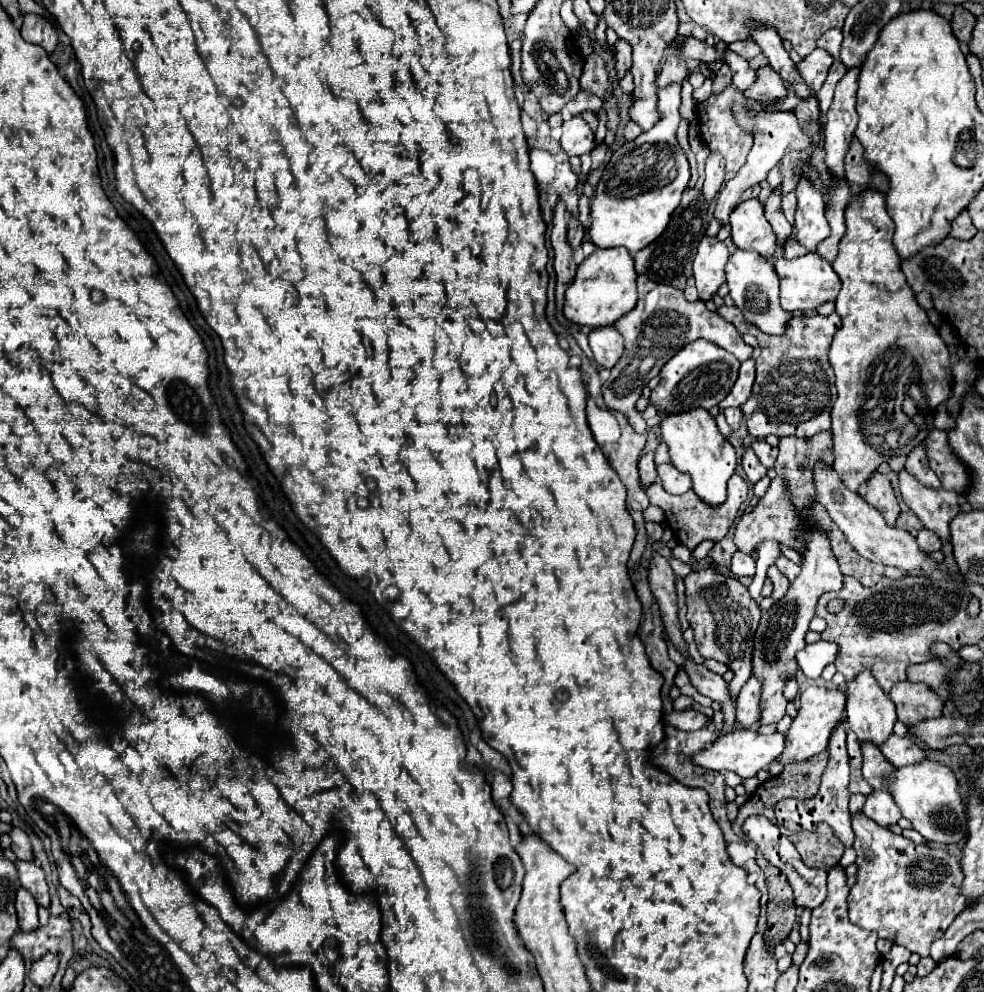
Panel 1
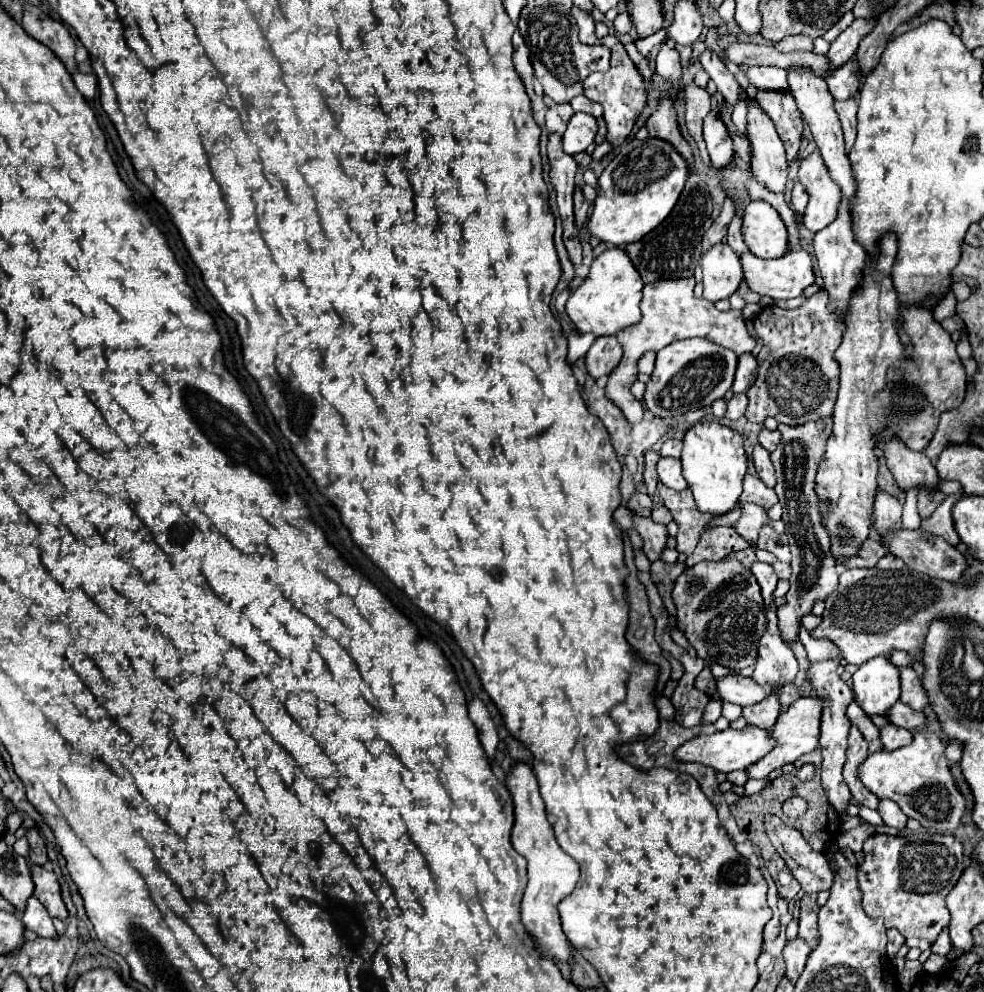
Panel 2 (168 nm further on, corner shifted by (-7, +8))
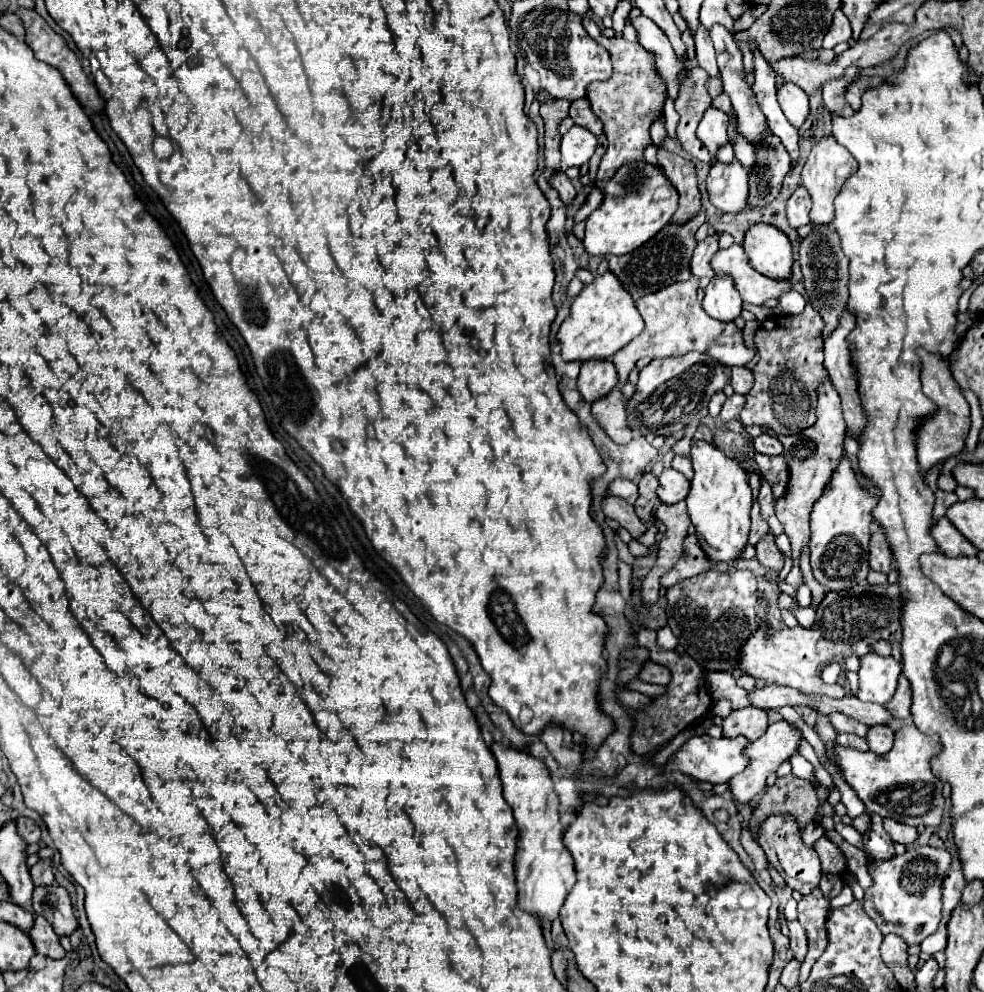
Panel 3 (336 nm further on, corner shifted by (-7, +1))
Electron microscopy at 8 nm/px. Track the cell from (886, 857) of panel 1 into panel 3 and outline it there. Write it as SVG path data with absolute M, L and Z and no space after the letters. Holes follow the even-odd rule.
M908 844L904 854L888 860L872 860L868 872L872 886L864 892L864 910L882 934L898 934L908 946L934 934L942 918L942 882L950 870L952 854L946 848Z

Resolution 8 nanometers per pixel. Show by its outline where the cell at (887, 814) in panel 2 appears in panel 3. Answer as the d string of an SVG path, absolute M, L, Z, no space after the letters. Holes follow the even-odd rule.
M884 818L884 828L886 832L890 834L890 838L894 842L900 842L900 844L912 844L916 838L918 838L918 830L912 828L912 826L904 826L892 818Z

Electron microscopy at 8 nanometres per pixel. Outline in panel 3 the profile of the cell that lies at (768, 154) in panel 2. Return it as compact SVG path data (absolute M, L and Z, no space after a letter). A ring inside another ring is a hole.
M714 24L714 26L710 28L710 36L712 36L714 48L716 48L718 68L720 68L720 78L722 78L722 84L724 84L724 92L730 96L732 106L734 106L734 114L736 114L736 120L738 120L738 132L740 132L756 150L768 150L766 136L770 134L770 128L768 128L768 124L766 124L766 116L762 114L762 110L760 110L758 104L756 104L756 98L754 98L750 86L746 84L746 78L744 78L744 72L742 72L742 52L736 48L736 44L734 44L734 40L732 40L732 34L730 34L724 26Z

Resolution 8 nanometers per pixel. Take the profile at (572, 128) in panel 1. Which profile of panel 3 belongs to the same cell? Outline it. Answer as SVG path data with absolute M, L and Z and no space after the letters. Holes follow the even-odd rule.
M572 126L564 136L562 136L562 144L560 144L560 152L562 152L562 166L582 166L584 162L590 160L590 156L596 150L596 136L582 128L582 126Z

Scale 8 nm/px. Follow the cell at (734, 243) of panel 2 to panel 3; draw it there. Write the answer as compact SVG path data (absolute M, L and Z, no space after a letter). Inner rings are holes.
M738 160L732 164L716 162L708 174L706 190L710 202L728 214L738 214L748 206L748 176Z

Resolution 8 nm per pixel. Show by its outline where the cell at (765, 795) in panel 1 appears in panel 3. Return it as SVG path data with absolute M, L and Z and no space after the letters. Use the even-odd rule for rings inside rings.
M788 774L784 778L778 778L776 784L764 792L758 806L752 812L748 830L752 838L758 840L758 828L768 816L790 814L796 820L800 832L804 832L804 828L810 822L816 822L818 806L820 800L816 796L816 788L808 780Z

